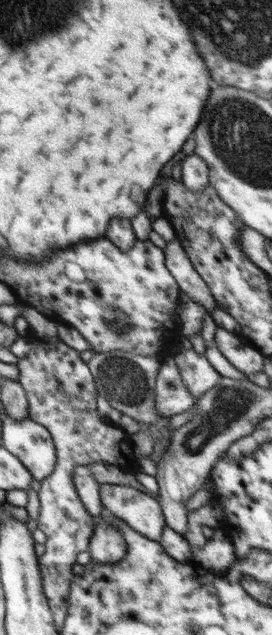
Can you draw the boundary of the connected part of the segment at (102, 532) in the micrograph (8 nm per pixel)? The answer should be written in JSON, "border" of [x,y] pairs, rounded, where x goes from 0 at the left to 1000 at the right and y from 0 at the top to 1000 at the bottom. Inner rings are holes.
{"border":[[[397,820],[353,822],[324,869],[338,888],[426,890],[463,874],[463,850]]]}

